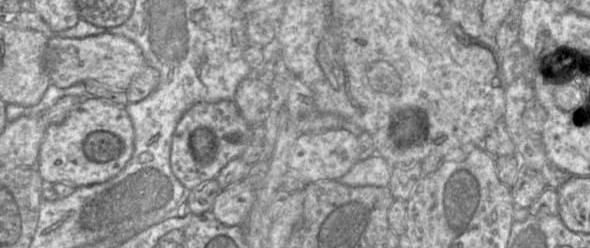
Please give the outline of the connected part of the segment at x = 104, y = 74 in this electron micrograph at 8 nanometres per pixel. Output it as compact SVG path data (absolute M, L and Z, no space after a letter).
M103 33L84 38L49 38L44 52L44 66L50 84L68 88L86 80L95 80L112 90L126 91L133 78L147 65L141 49L130 39Z

